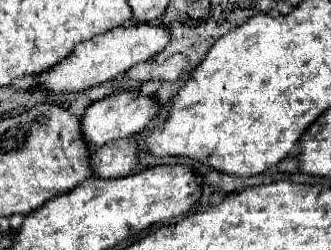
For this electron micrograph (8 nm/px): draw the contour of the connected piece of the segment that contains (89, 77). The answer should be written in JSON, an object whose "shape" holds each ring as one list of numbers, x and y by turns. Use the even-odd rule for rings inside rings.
{"shape":[[130,24,130,26,120,26,114,28,106,34,94,36,88,42,82,42,74,48,62,64,56,64,56,68,50,68,36,76,36,88,44,88,52,94,68,94,68,92,82,92,92,86,100,86,118,74,124,74,138,62,146,62,154,58,166,44,170,42,170,30,164,26,154,26,154,24]]}

